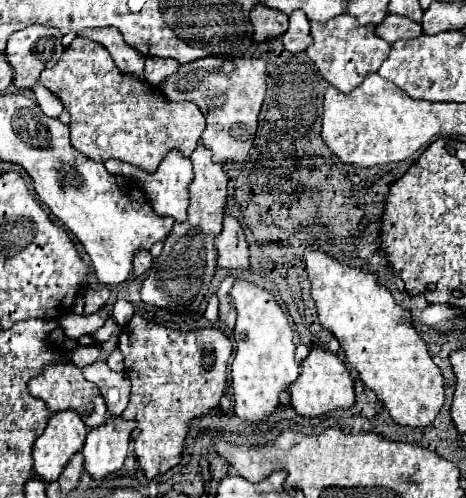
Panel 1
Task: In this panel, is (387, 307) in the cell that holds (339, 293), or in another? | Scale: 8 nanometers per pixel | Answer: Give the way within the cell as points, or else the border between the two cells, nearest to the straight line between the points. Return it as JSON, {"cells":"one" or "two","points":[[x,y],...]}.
{"cells":"one","points":[[366,308]]}

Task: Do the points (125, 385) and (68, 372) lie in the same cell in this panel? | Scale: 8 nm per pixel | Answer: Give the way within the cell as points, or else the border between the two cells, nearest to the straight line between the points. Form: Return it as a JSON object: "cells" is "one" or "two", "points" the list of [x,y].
{"cells":"two","points":[[82,369],[85,378],[96,384],[99,390],[101,390],[106,407],[108,408],[108,414]]}

